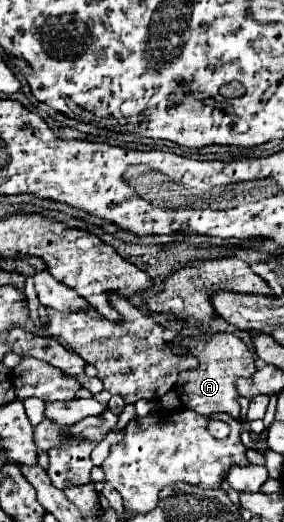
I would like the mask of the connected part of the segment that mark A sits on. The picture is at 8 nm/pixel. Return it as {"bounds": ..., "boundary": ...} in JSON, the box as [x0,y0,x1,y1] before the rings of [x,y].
{"bounds":[176,334,256,420],"boundary":[[[214,334],[214,336],[196,336],[196,338],[188,336],[182,340],[196,342],[196,348],[200,348],[200,354],[198,354],[200,366],[196,370],[182,372],[176,382],[176,390],[180,394],[182,404],[202,416],[226,412],[232,418],[240,420],[240,402],[238,402],[238,392],[234,384],[240,376],[250,378],[256,372],[254,356],[248,350],[248,346],[234,334]]]}

